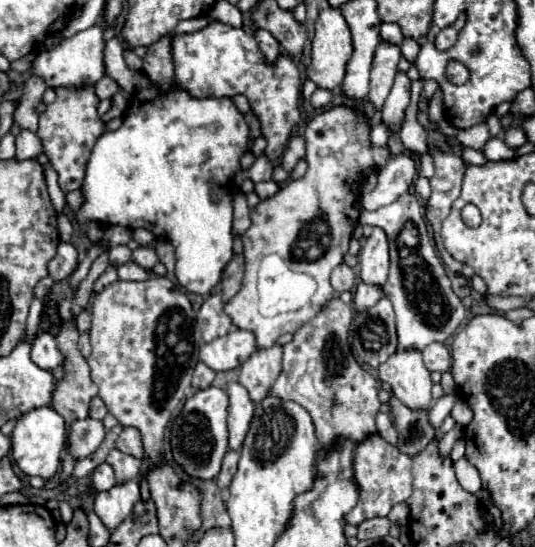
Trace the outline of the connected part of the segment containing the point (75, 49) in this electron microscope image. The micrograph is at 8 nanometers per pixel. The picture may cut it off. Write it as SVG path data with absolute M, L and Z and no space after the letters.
M97 23L85 31L79 31L77 35L63 39L57 47L41 51L35 61L31 71L39 77L45 79L49 87L83 87L83 85L95 85L103 75L105 75L105 65L103 65L103 27Z

